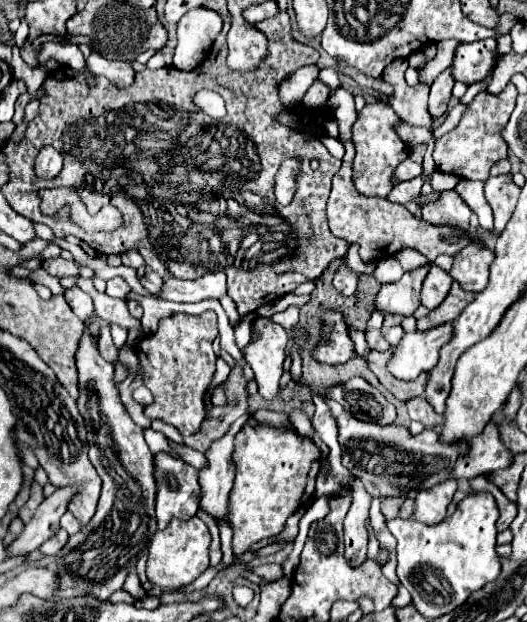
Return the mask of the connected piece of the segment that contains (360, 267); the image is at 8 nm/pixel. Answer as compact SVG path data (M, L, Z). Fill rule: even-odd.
M351 244L349 252L347 252L347 258L345 258L345 264L349 270L357 272L357 274L365 274L365 276L371 276L373 270L377 268L377 260L371 260L371 262L363 262L361 256L359 256L359 244Z

